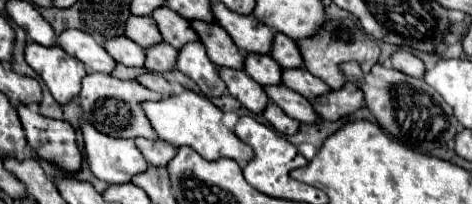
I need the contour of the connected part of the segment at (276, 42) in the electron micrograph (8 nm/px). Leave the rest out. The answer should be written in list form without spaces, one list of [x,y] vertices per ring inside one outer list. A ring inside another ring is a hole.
[[[275,33],[273,43],[271,43],[271,53],[269,53],[283,69],[293,69],[303,65],[303,57],[295,45],[293,39],[289,39],[283,33]]]

